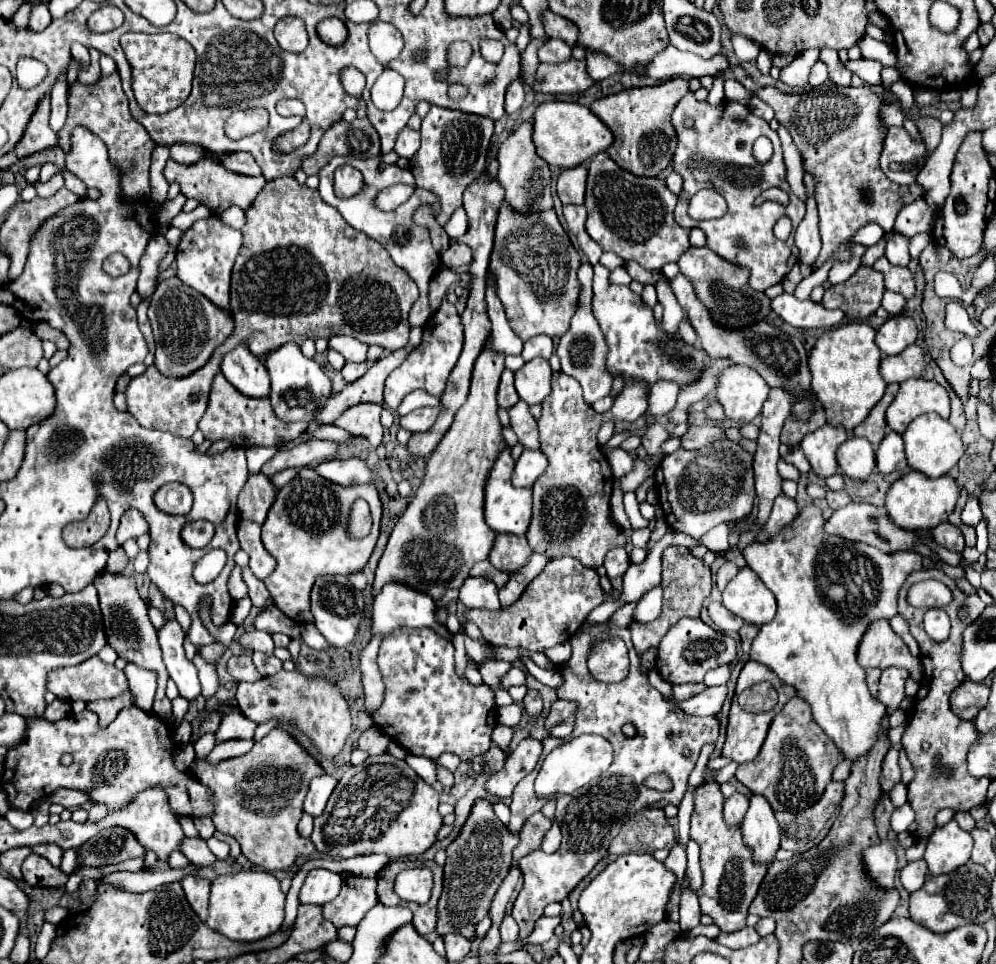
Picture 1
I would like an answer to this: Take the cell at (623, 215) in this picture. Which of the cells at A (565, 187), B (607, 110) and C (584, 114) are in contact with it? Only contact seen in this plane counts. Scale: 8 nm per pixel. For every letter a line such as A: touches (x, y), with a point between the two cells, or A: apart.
A: touches (586, 184)
B: touches (627, 169)
C: touches (594, 156)

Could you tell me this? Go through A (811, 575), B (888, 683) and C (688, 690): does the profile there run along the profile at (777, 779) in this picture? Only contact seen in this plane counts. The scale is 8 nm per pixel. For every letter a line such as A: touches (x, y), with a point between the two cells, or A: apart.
A: touches (819, 726)
B: apart
C: apart

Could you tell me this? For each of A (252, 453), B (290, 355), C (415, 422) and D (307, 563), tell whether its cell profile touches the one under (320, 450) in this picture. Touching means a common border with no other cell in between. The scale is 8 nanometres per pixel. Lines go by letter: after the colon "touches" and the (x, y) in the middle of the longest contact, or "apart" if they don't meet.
A: touches (268, 461)
B: apart
C: apart
D: touches (304, 467)

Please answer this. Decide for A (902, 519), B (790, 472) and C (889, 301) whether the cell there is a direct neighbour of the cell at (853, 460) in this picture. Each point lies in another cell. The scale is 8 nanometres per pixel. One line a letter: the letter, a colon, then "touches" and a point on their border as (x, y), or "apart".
A: apart
B: apart
C: apart

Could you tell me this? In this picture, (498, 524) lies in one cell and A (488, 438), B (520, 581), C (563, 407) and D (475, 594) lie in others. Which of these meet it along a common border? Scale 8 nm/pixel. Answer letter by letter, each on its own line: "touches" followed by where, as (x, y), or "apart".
A: touches (484, 492)
B: apart
C: touches (532, 511)
D: apart

